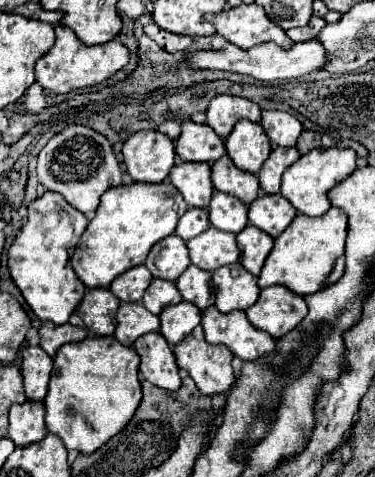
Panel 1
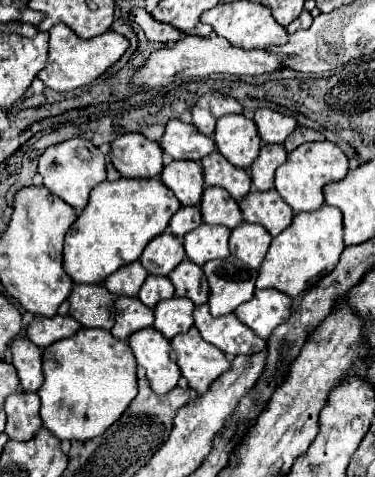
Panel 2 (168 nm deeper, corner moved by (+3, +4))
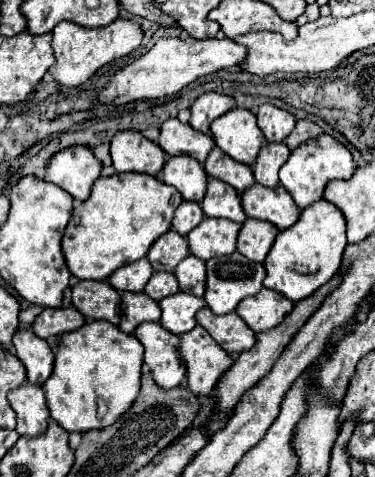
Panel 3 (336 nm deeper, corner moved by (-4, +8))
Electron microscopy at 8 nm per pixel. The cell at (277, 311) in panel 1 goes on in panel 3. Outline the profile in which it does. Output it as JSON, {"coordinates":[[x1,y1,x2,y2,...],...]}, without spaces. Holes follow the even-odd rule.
{"coordinates":[[262,288,256,296,242,300,236,306,236,314,254,330,264,332,278,326,294,308,294,302,284,298,280,292]]}

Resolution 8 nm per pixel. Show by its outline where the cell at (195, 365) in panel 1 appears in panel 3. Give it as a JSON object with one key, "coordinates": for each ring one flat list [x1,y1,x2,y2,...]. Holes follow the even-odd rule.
{"coordinates":[[200,326,180,336,180,356,186,362,188,388,198,396,208,396,218,378,234,364,230,354]]}

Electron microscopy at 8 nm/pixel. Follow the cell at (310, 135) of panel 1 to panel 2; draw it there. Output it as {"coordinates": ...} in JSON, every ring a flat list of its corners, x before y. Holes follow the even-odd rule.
{"coordinates":[[301,126,295,128,293,134,291,134,291,136,285,140,285,144,283,144,285,150,287,150,287,152,293,152,299,144,303,144,303,142,305,142,305,132,307,132,307,128,301,128]]}

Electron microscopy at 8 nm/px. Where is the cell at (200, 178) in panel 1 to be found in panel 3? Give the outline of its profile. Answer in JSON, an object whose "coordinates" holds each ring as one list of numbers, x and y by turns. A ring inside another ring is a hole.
{"coordinates":[[172,156,166,160,160,178,174,186,184,196,184,200,202,202,206,194,204,166,198,160,192,160,192,156]]}

